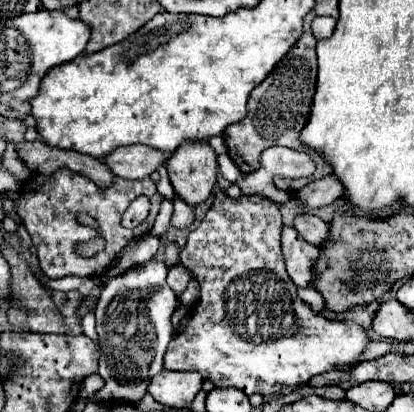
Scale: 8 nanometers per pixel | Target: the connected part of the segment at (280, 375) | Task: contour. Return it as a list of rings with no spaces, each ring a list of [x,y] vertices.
[[[223,190],[217,192],[209,212],[201,224],[189,234],[181,250],[181,264],[189,268],[201,286],[201,298],[189,318],[189,324],[179,332],[165,352],[165,368],[179,372],[199,372],[217,388],[241,388],[251,394],[275,396],[285,388],[309,384],[317,374],[329,372],[339,364],[355,364],[369,344],[367,332],[355,322],[335,322],[315,314],[297,296],[297,286],[285,270],[281,256],[281,212],[275,202],[265,196],[227,198]]]

